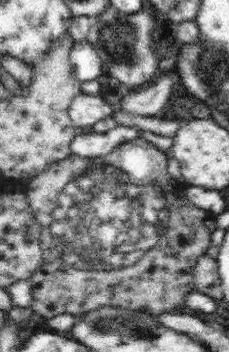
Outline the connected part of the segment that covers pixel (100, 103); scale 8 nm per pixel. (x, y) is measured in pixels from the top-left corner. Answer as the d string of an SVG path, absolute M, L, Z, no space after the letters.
M82 92L73 100L68 111L69 117L76 127L84 128L93 126L109 116L113 116L111 105L100 95L93 96Z

